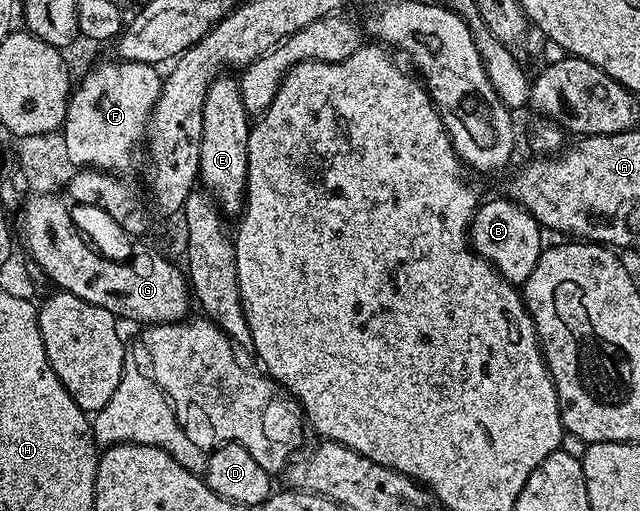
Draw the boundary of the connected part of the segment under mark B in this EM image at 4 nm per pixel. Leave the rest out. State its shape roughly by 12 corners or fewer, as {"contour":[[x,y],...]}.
{"contour":[[509,197],[470,221],[474,253],[524,284],[544,249],[543,227]]}

